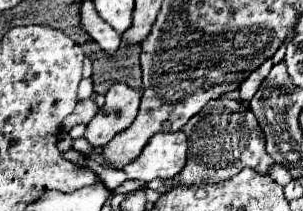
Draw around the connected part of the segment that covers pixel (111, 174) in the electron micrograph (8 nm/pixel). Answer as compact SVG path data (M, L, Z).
M87 158L88 168L98 175L105 186L113 191L115 188L120 186L126 179L127 176L123 170L116 170L114 168L104 168L100 164L97 164L94 160Z

